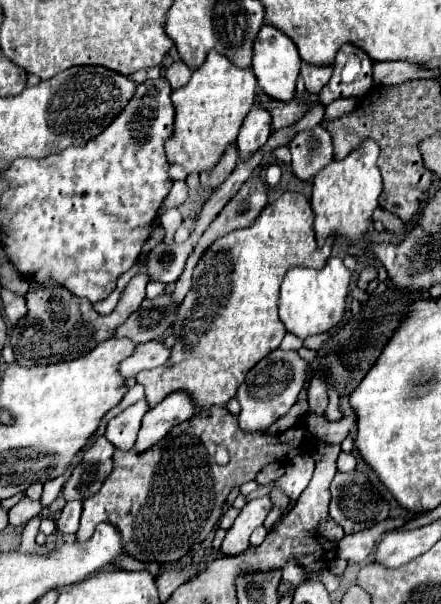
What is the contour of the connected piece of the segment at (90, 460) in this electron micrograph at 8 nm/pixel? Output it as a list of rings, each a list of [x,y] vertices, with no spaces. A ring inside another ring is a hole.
[[[105,436],[97,438],[97,442],[85,454],[83,462],[75,468],[75,472],[63,486],[67,500],[85,500],[87,496],[91,496],[99,490],[99,486],[111,472],[113,450],[115,450],[115,446]]]

